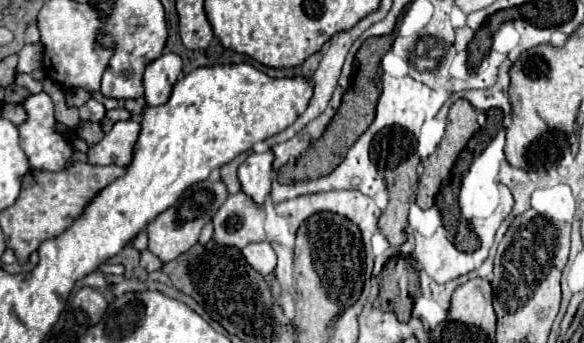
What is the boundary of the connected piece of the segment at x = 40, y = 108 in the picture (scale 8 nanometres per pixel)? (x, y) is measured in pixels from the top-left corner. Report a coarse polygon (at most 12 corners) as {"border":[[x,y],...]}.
{"border":[[51,98],[23,102],[21,148],[31,168],[63,170],[71,142],[55,134]]}

